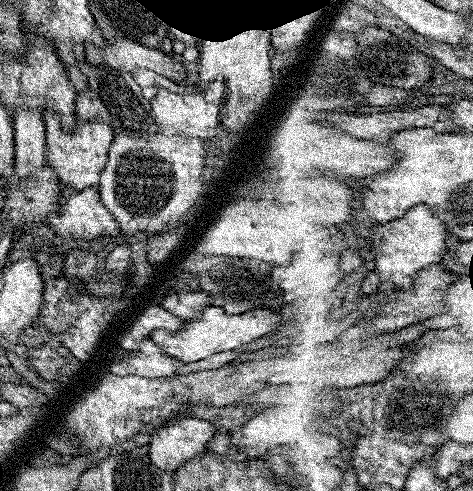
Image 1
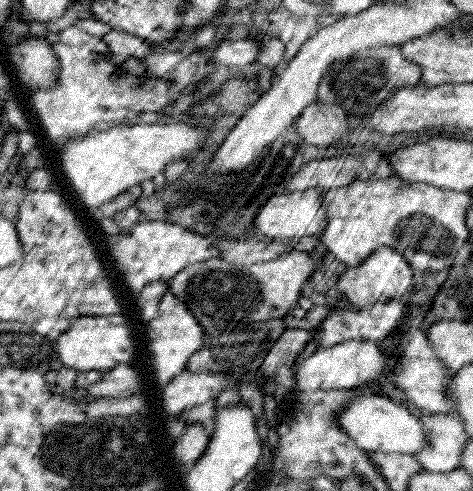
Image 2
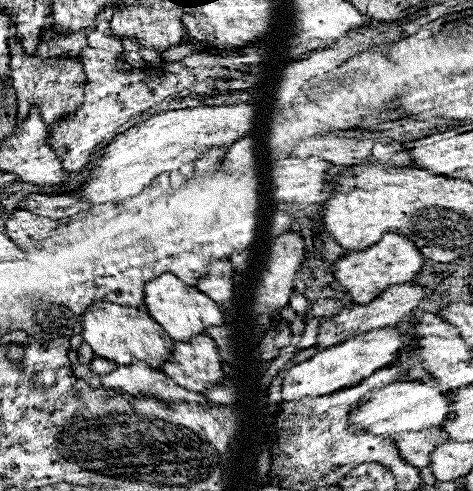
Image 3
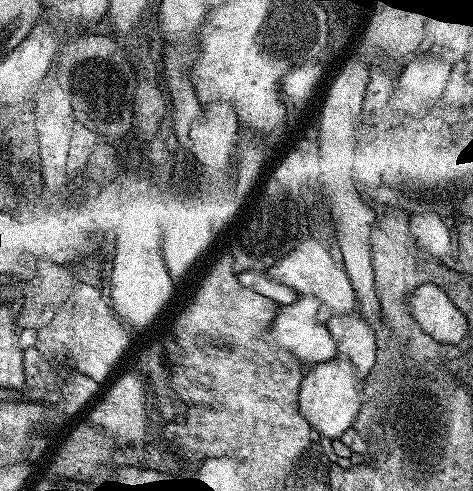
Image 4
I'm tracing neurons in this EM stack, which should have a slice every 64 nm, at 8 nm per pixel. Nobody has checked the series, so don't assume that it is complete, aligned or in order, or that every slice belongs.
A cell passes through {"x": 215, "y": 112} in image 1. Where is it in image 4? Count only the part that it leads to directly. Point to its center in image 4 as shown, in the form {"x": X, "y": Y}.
{"x": 50, "y": 284}

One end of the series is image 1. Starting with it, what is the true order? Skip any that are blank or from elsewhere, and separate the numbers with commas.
1, 4, 3, 2

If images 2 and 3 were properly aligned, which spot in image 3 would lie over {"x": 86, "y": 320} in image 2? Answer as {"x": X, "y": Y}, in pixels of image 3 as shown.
{"x": 99, "y": 302}

